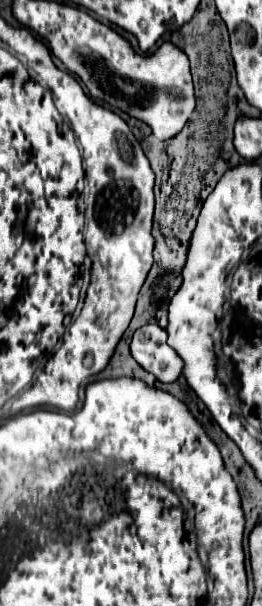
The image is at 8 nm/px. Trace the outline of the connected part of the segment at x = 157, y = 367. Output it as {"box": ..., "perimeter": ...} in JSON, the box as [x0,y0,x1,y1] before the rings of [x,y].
{"box":[131,324,183,382],"perimeter":[[[145,324],[135,330],[131,356],[161,382],[175,382],[183,374],[183,360],[167,344],[167,330],[157,324]]]}

